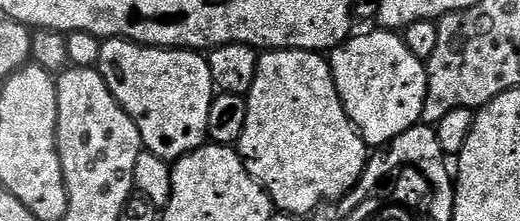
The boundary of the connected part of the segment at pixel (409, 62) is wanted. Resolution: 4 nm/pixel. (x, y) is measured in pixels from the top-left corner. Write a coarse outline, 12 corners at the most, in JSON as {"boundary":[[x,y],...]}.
{"boundary":[[395,30],[331,52],[369,148],[421,122],[428,69]]}

